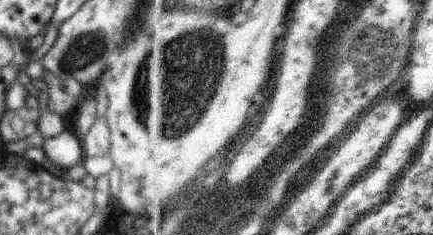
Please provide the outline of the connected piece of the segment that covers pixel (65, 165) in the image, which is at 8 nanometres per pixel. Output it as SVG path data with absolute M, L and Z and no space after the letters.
M67 130L53 136L53 138L45 138L42 148L49 162L59 166L62 170L68 170L85 159L77 134L71 134Z

